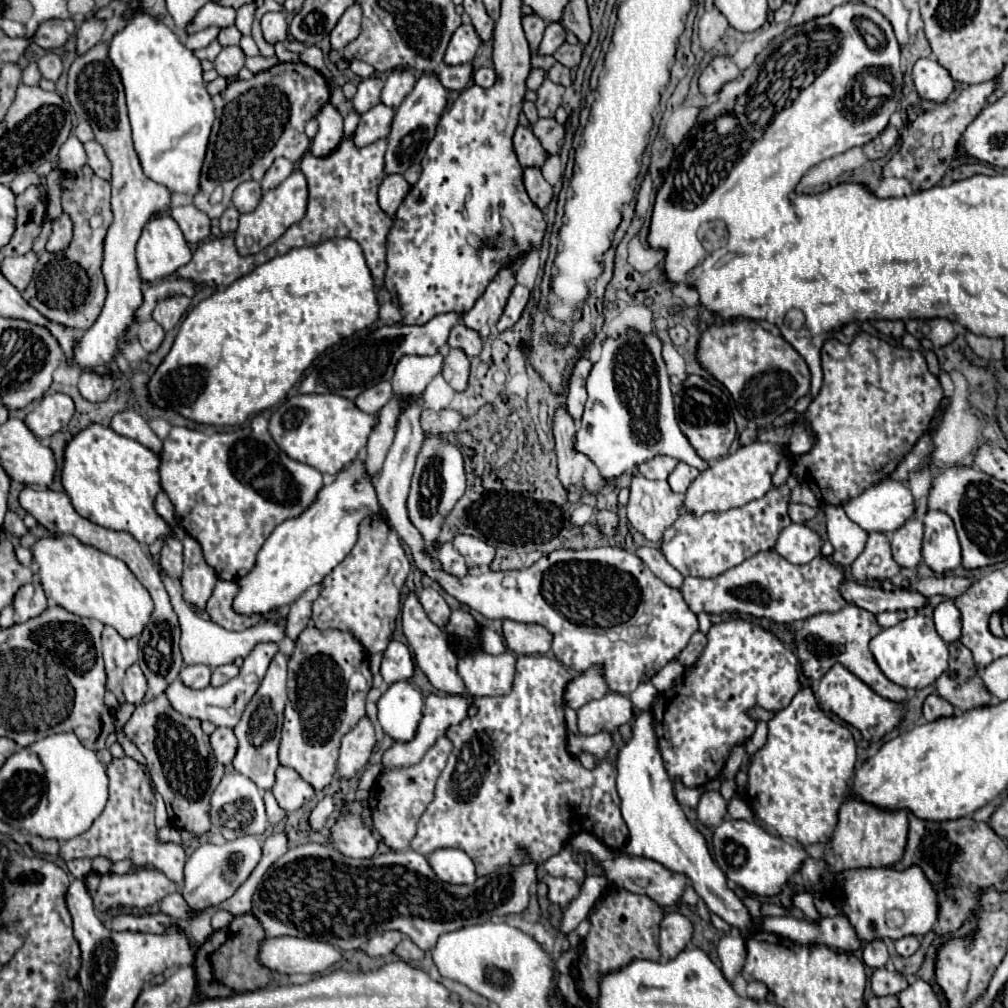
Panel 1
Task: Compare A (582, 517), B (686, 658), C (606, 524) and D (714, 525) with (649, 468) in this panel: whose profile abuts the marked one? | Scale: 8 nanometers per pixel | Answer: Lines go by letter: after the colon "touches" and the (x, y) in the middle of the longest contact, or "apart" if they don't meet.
A: apart
B: apart
C: apart
D: apart

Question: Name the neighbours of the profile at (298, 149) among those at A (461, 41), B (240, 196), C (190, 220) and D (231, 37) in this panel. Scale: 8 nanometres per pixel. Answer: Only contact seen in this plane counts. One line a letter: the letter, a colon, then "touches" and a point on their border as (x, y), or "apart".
A: apart
B: touches (236, 187)
C: touches (201, 210)
D: apart

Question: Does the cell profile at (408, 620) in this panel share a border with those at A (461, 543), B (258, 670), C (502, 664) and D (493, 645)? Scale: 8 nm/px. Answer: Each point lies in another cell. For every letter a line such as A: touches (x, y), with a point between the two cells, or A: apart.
A: apart
B: apart
C: touches (460, 676)
D: apart

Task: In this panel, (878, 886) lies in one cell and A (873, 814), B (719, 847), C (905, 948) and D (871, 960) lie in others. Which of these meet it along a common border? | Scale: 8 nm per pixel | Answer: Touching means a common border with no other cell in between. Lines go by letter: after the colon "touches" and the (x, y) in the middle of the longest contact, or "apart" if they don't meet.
A: touches (853, 868)
B: touches (802, 862)
C: touches (906, 936)
D: touches (877, 937)

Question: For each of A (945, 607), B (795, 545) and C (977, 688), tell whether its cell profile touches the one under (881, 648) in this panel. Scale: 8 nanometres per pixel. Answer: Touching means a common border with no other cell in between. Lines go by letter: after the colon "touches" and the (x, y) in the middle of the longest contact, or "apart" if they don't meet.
A: touches (936, 631)
B: apart
C: touches (947, 664)

